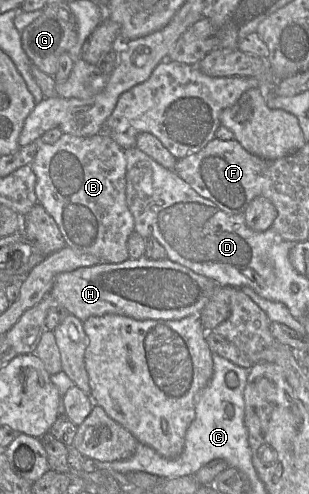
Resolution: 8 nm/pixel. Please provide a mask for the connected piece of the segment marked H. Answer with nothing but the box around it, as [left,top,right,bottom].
[49,255,220,322]

